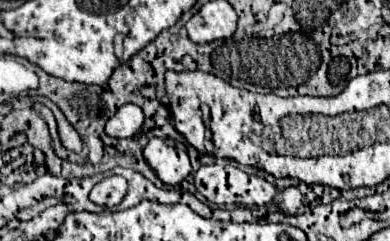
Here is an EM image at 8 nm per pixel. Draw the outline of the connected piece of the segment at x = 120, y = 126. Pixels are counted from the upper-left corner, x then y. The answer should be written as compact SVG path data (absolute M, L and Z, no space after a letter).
M126 104L108 120L106 134L114 138L130 138L142 126L142 110L134 104Z

